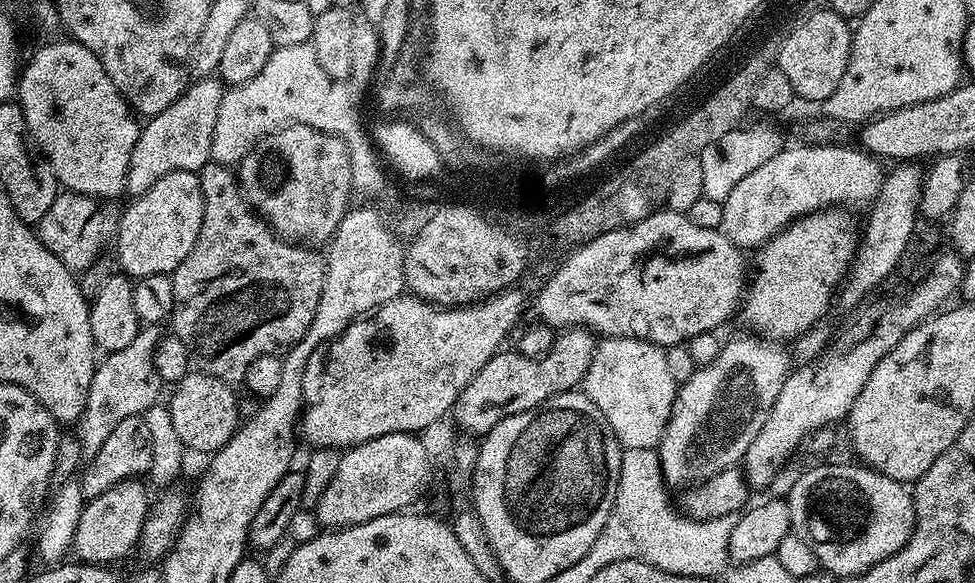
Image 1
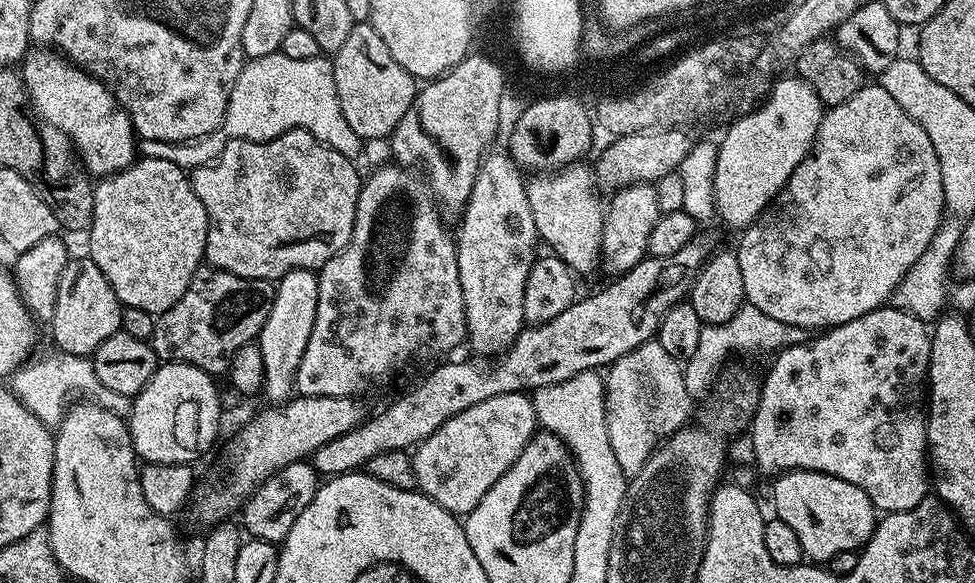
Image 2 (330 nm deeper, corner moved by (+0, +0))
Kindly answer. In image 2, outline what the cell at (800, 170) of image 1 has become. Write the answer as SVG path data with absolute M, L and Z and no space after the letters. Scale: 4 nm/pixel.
M868 82L846 102L828 108L824 118L818 126L816 140L812 143L812 150L801 164L796 167L794 174L784 184L784 189L777 194L775 200L764 209L764 213L757 218L749 228L739 233L740 245L734 248L738 258L738 266L742 270L742 286L744 299L752 304L762 314L770 314L770 318L778 318L789 329L816 328L812 330L827 330L837 328L840 324L854 322L854 318L862 318L876 308L883 308L889 303L892 292L900 285L900 280L922 258L926 246L934 238L945 219L944 191L942 190L942 170L938 166L938 154L934 154L934 142L930 142L930 134L880 88L879 83Z

